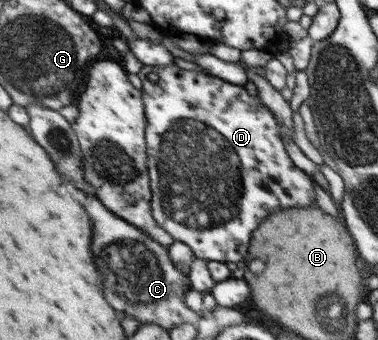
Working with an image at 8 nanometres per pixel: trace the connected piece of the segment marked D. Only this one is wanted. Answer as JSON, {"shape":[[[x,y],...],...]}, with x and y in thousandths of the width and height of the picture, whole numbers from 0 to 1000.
{"shape":[[[466,188],[418,197],[378,191],[365,226],[376,244],[373,288],[384,300],[389,347],[381,400],[405,559],[402,635],[463,712],[495,718],[516,759],[595,776],[632,771],[648,759],[648,724],[664,724],[669,676],[712,629],[738,612],[841,609],[831,535],[767,468],[751,400],[738,385],[743,368],[683,276],[664,282],[646,253],[606,247],[553,215],[489,206]]]}

